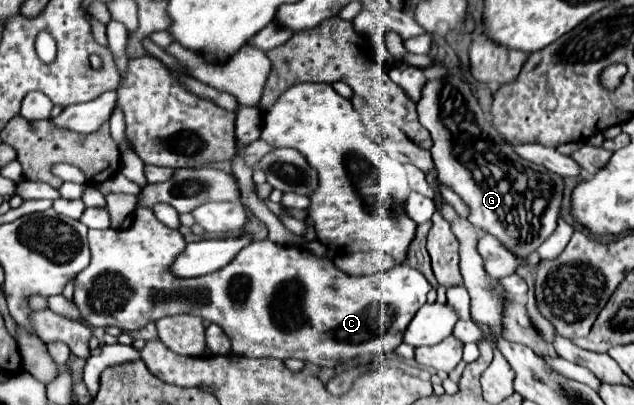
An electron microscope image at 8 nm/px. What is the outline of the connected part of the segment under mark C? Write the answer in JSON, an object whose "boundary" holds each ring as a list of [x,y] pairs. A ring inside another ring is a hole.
{"boundary":[[[137,208],[133,224],[127,230],[89,230],[91,264],[73,280],[75,306],[79,312],[103,312],[103,328],[111,326],[111,320],[135,320],[135,330],[141,330],[149,322],[157,322],[165,316],[191,314],[221,326],[229,336],[231,350],[236,355],[251,358],[267,356],[279,360],[297,358],[317,366],[335,368],[351,358],[393,352],[401,344],[403,328],[407,328],[415,312],[425,304],[425,296],[431,290],[425,276],[407,264],[373,276],[347,276],[337,270],[331,260],[315,258],[299,246],[279,246],[269,240],[251,242],[227,266],[207,276],[171,276],[171,260],[175,260],[186,245],[181,232],[161,224],[149,208]],[[275,302],[285,304],[283,310],[275,312]]]}

